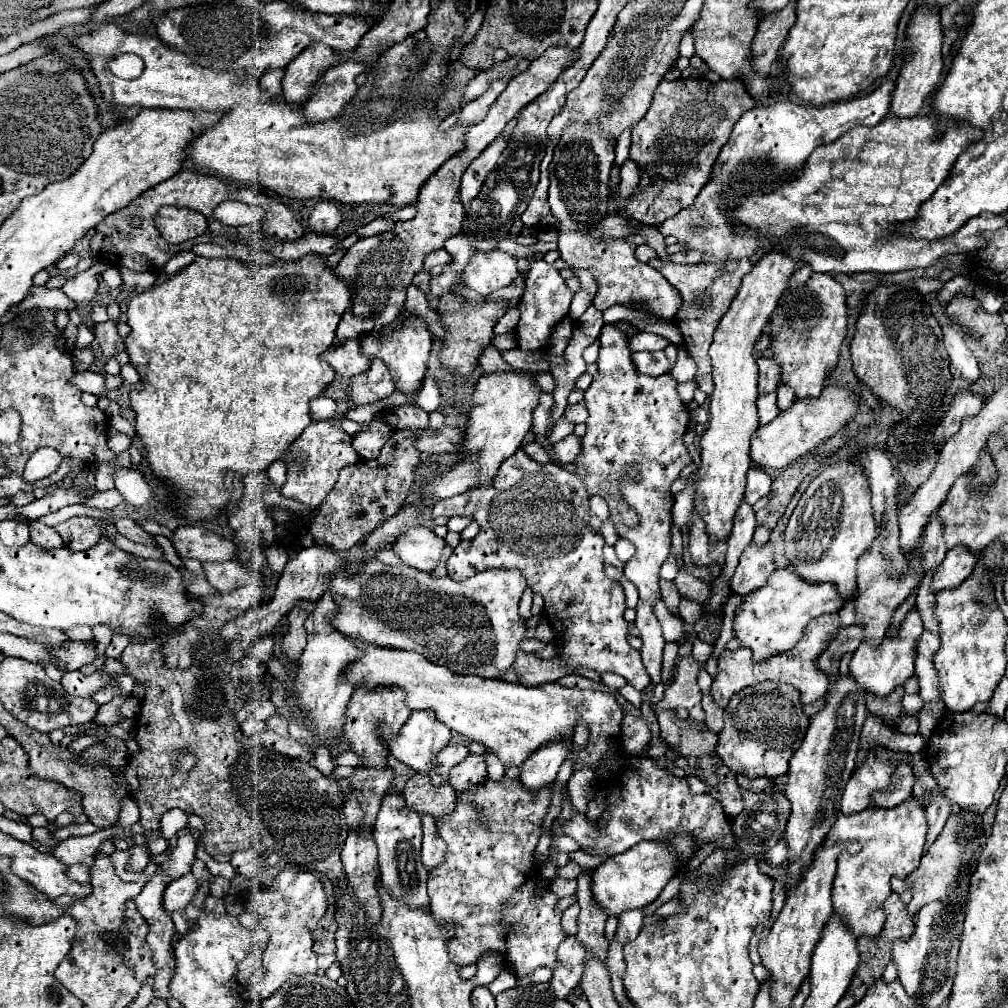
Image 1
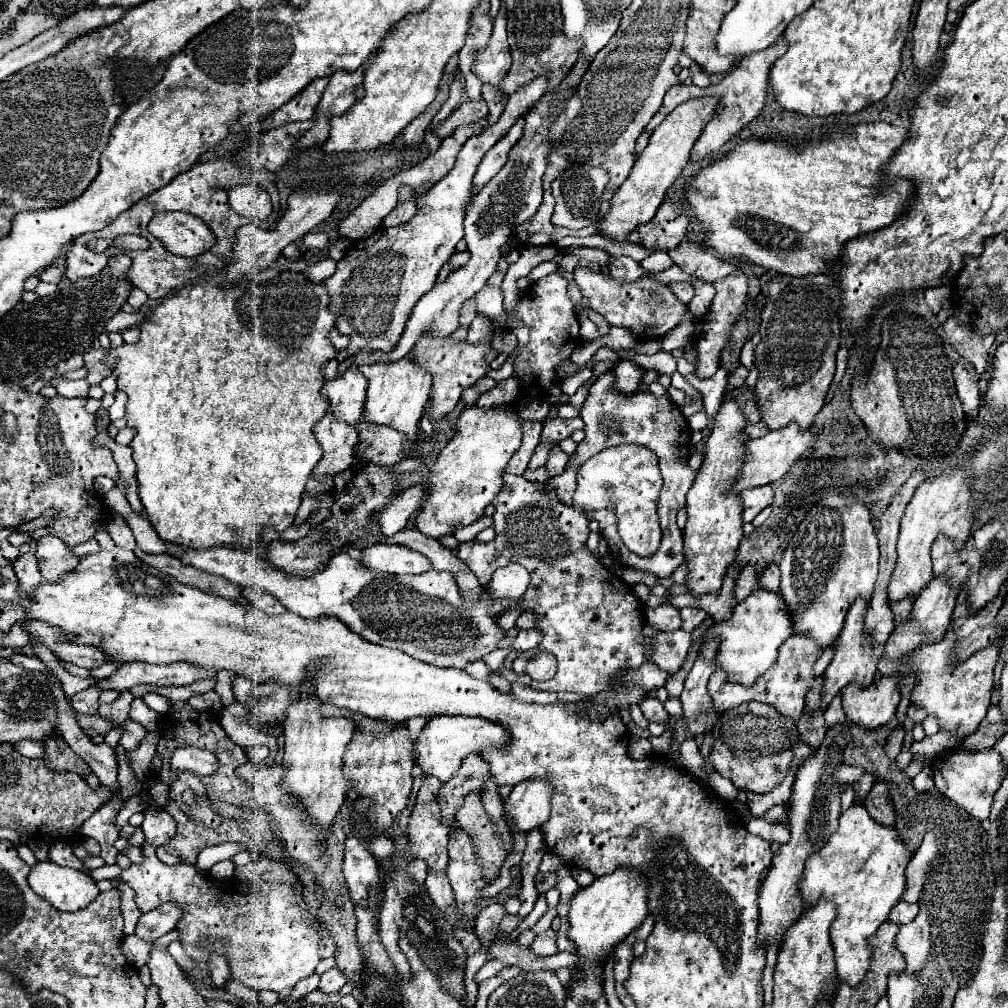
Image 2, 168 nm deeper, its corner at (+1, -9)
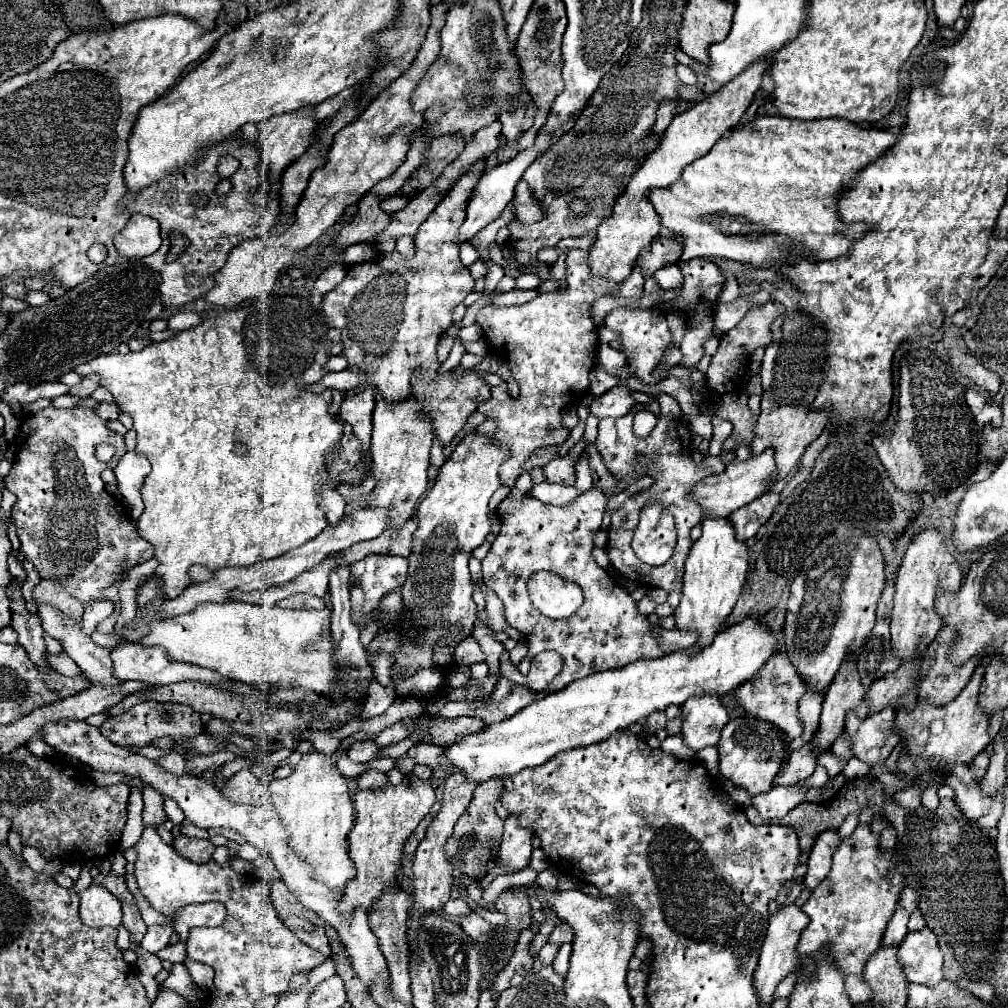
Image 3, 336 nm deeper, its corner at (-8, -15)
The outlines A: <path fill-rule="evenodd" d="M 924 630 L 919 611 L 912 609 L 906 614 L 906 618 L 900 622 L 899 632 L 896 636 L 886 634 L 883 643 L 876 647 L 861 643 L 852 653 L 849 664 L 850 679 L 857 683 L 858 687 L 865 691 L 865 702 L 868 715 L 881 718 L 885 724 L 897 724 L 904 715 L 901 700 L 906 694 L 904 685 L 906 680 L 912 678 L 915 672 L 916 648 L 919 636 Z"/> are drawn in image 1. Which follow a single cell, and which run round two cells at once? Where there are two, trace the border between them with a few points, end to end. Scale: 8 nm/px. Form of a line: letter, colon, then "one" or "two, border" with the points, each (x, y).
A: two, border (903, 686), (899, 685), (882, 698), (867, 694)

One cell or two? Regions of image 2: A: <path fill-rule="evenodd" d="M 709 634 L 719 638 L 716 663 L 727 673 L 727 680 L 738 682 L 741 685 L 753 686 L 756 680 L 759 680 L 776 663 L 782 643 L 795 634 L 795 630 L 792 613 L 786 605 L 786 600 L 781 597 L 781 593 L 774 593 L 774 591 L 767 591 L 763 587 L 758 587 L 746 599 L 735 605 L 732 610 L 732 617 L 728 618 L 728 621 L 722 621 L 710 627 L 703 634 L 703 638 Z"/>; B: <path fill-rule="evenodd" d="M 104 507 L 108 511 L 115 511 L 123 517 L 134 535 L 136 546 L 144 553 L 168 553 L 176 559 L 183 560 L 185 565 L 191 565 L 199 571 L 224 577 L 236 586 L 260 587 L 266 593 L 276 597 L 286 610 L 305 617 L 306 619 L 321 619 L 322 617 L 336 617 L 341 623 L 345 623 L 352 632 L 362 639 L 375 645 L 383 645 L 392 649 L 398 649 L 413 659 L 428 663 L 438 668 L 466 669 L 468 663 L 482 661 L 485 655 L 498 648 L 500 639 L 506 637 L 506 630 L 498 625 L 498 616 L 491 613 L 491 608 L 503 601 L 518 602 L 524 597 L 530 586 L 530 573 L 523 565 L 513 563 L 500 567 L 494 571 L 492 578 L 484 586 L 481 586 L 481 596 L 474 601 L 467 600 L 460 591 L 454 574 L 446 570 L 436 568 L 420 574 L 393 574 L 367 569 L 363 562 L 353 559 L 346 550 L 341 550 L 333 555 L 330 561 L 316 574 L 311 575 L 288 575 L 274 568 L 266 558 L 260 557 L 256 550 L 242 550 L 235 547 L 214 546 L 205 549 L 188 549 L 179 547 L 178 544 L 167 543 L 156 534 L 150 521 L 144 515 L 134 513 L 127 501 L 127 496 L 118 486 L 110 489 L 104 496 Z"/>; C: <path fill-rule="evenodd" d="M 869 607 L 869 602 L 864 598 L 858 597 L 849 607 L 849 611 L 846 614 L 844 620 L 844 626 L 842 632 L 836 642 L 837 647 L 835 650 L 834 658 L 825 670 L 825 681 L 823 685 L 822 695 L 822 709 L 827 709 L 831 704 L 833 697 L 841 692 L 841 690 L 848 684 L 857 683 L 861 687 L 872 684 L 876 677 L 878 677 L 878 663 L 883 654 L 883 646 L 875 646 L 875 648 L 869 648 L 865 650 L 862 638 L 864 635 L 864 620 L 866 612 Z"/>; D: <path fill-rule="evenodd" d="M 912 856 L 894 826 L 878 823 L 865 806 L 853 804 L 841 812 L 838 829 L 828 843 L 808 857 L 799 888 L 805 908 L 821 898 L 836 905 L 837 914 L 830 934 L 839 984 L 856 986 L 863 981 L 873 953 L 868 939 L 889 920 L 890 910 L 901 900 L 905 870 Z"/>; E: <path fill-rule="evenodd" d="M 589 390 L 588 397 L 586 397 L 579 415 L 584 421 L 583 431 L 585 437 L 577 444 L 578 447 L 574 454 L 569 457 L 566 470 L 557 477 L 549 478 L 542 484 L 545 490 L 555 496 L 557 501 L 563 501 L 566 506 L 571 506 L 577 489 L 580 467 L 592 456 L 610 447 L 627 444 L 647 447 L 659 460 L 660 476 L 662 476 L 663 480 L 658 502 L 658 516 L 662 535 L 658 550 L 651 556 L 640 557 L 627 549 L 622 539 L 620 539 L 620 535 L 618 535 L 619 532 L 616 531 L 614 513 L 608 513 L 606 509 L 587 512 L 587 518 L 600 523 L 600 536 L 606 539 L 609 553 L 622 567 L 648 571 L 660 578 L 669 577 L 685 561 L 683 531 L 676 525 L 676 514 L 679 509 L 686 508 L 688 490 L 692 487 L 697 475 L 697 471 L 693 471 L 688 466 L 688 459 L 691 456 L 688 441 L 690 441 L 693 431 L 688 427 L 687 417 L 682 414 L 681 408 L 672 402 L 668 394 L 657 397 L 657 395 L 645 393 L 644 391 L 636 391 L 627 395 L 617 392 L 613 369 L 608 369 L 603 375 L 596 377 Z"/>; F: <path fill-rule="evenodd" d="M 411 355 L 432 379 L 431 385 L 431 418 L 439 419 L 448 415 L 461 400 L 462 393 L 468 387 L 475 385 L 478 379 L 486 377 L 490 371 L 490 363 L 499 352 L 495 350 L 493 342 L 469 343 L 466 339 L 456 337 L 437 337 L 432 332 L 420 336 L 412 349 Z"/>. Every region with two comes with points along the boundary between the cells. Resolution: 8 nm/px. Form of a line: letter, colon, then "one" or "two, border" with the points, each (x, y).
A: one
B: one
C: one
D: one
E: one
F: one

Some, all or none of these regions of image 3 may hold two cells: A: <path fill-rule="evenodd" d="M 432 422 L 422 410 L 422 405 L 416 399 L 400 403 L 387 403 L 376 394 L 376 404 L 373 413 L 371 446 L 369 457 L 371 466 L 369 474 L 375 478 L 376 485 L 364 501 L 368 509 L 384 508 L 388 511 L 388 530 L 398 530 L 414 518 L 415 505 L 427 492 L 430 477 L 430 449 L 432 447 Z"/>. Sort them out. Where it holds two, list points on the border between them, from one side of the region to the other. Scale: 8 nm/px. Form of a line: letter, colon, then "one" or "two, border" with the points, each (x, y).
A: one

